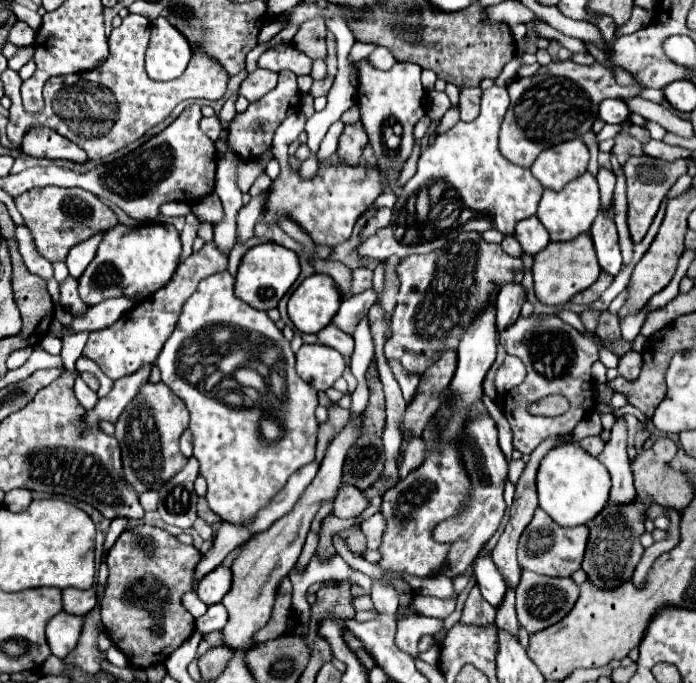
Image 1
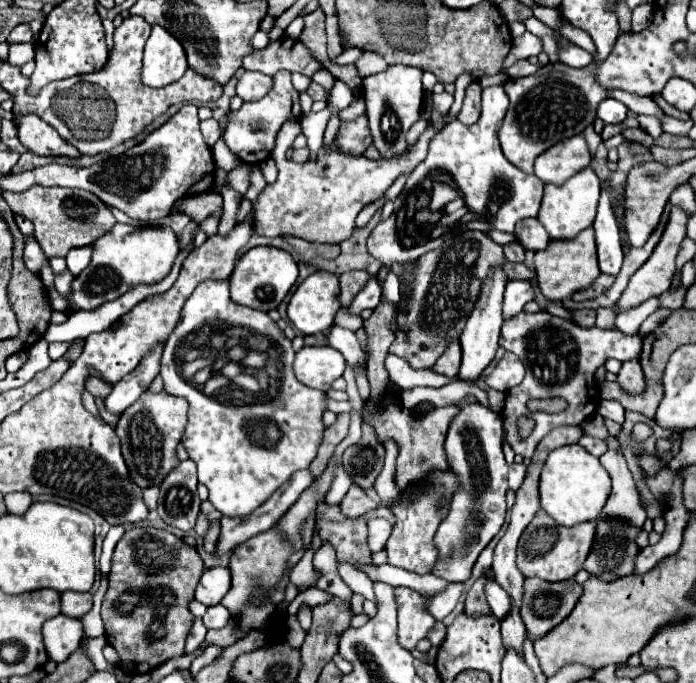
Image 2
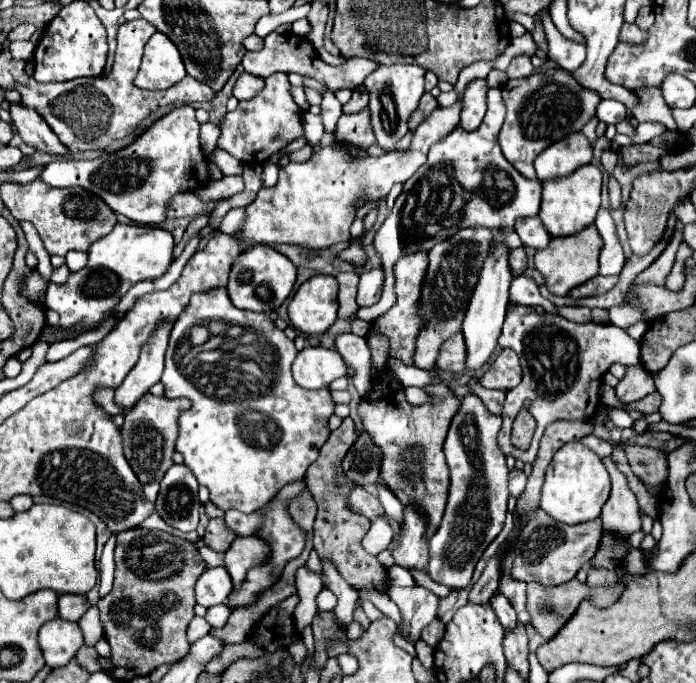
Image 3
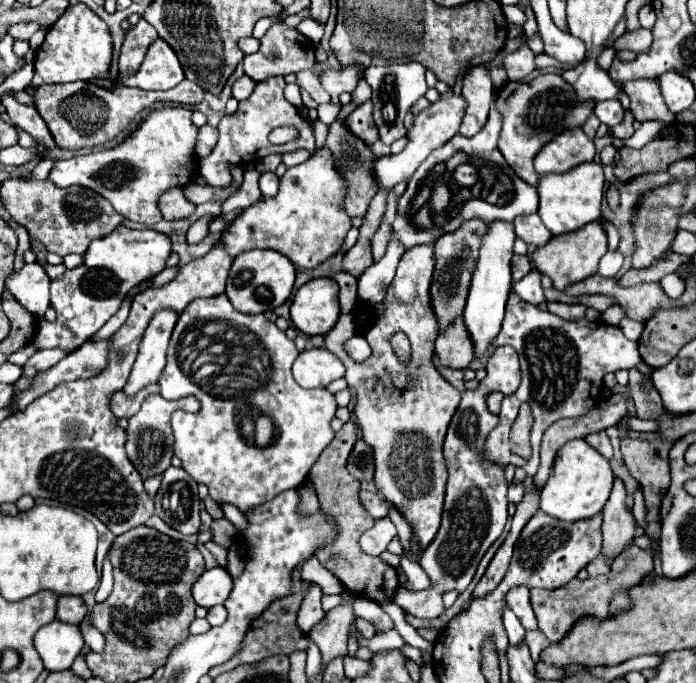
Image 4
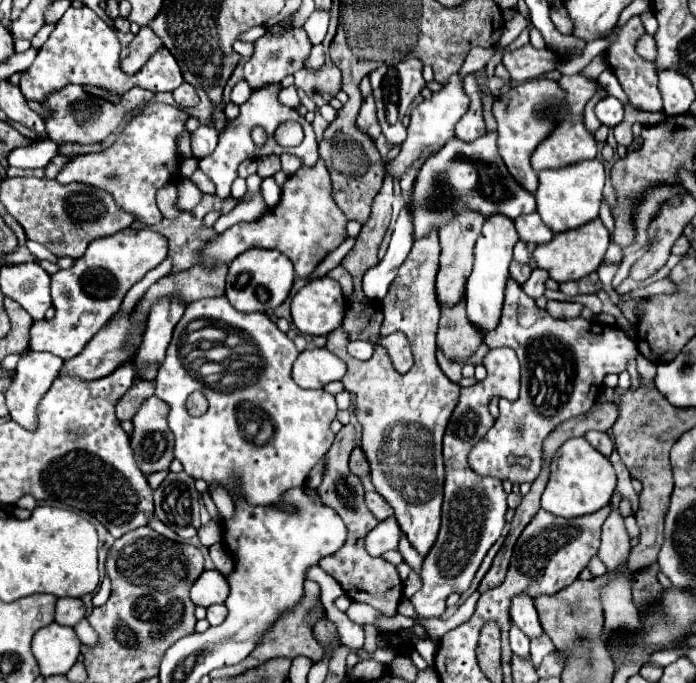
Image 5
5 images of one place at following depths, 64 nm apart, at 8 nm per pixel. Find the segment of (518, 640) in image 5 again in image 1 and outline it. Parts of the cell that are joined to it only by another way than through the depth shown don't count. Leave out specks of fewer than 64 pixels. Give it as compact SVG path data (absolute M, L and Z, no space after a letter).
M478 556L472 564L472 572L476 574L476 582L482 590L482 596L488 600L488 604L492 604L496 608L496 604L500 604L500 600L504 600L506 584L504 584L502 576L498 574L496 566L492 564L492 558Z

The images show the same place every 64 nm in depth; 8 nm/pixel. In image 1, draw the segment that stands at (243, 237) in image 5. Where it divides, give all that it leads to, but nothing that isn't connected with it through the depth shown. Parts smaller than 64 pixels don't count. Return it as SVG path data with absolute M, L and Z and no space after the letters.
M298 111L286 118L274 136L272 142L272 154L280 162L280 176L272 182L268 190L268 200L264 204L264 222L266 224L278 224L282 218L294 220L316 244L324 246L338 246L340 242L348 240L352 234L352 228L356 220L362 216L362 212L386 190L388 180L384 180L384 174L380 168L374 166L350 166L350 164L320 164L314 178L304 180L298 172L292 172L288 162L288 147L298 139L304 131L307 118Z

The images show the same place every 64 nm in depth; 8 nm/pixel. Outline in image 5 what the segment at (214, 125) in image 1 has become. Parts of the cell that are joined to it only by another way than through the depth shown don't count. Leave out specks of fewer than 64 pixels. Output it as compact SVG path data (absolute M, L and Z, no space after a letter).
M200 126L192 132L192 154L200 160L208 154L214 152L216 148L216 140L218 140L218 134L212 126Z

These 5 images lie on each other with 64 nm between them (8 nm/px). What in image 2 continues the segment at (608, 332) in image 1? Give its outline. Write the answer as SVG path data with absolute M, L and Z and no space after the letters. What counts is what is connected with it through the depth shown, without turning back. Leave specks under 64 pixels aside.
M598 308L596 310L596 326L598 328L616 328L614 326L614 308Z

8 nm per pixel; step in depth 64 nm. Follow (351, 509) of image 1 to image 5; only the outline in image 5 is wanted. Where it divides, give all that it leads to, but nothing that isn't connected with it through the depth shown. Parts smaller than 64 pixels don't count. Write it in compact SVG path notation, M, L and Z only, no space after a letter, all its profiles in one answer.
M366 492L366 504L368 504L368 508L372 510L372 514L378 520L386 520L386 518L390 518L394 514L392 506L378 492Z

